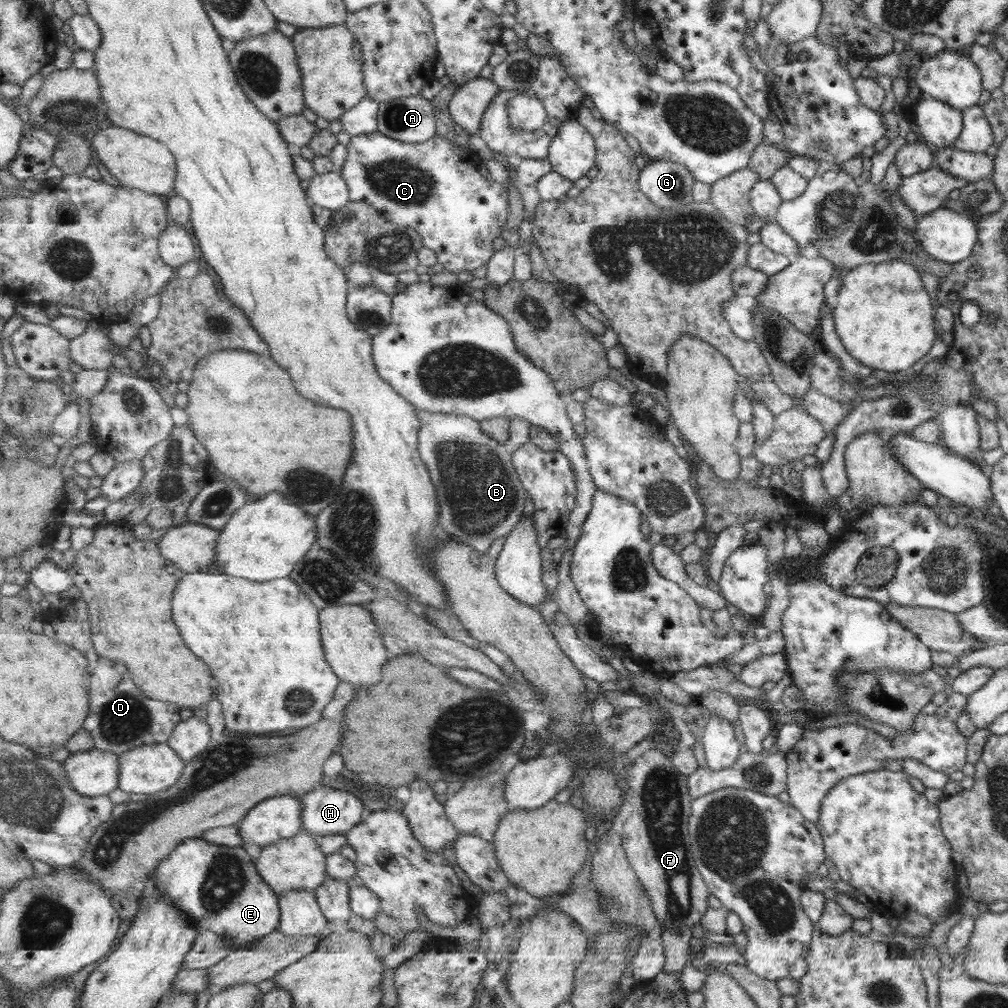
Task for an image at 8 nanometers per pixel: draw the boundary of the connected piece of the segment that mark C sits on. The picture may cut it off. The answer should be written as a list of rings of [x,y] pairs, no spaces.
[[[377,132],[353,137],[347,146],[348,158],[340,171],[343,172],[343,177],[349,184],[349,191],[351,191],[353,201],[363,201],[367,204],[372,204],[389,222],[394,222],[399,226],[405,225],[417,230],[422,236],[423,245],[437,253],[439,263],[456,275],[459,274],[459,272],[463,272],[463,270],[477,270],[477,268],[486,266],[486,264],[492,260],[493,255],[495,255],[493,242],[495,242],[495,238],[502,236],[504,226],[508,223],[510,211],[509,194],[506,186],[498,184],[490,178],[485,178],[485,176],[481,174],[479,164],[481,164],[482,160],[479,158],[477,152],[469,150],[469,148],[461,148],[459,144],[449,142],[449,140],[444,138],[442,133],[435,135],[435,137],[431,138],[431,140],[427,140],[427,142],[407,143],[401,140],[394,140],[392,137]]]

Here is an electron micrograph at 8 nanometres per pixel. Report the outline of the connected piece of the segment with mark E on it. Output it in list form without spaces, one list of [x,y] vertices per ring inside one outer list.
[[[200,837],[185,839],[176,846],[171,855],[160,862],[160,867],[154,873],[154,881],[168,900],[190,916],[201,933],[210,930],[226,936],[235,951],[251,948],[264,936],[277,931],[280,926],[280,897],[272,886],[265,882],[253,858],[243,846],[226,847]]]

